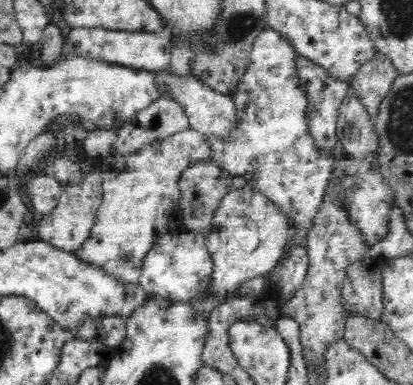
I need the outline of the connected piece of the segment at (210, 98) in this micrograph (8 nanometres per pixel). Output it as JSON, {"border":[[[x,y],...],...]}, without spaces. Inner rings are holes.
{"border":[[[171,64],[152,71],[155,88],[160,97],[165,97],[176,102],[190,120],[190,128],[205,133],[226,135],[234,125],[234,106],[228,95],[215,92],[203,84],[196,76],[183,75],[173,71]]]}

